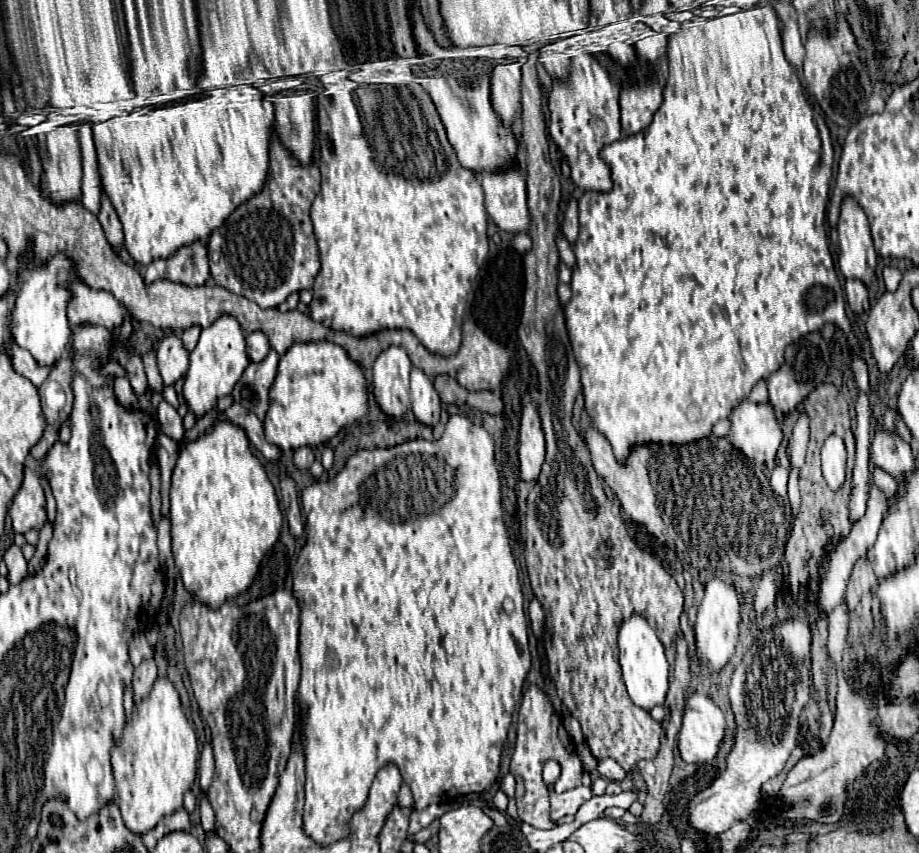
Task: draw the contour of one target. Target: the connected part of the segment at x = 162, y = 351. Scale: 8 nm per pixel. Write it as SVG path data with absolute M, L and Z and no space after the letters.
M174 333L166 335L158 345L158 369L164 379L164 385L174 385L174 381L184 377L188 365L190 353L186 351L182 339Z

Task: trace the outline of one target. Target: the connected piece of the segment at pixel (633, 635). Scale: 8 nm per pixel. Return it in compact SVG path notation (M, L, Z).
M632 615L630 619L626 619L618 631L618 647L620 647L622 677L624 677L630 699L642 709L652 709L654 705L662 705L668 693L668 667L670 665L664 655L664 645L656 637L648 621L638 615Z

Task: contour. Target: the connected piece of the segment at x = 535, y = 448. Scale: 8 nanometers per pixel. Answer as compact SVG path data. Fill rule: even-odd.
M526 401L520 417L520 437L518 437L518 459L520 459L520 479L534 481L540 473L544 461L544 433L542 423L532 401Z

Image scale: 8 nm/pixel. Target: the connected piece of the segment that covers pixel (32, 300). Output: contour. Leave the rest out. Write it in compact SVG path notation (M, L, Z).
M56 255L46 265L34 267L30 279L22 285L22 289L16 295L10 319L10 335L18 347L30 351L38 365L54 365L70 341L72 329L66 319L70 291L66 289L66 285L72 281L74 281L72 261L66 259L64 255Z

